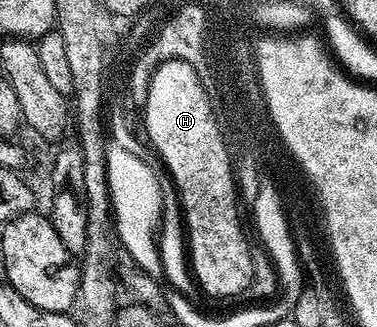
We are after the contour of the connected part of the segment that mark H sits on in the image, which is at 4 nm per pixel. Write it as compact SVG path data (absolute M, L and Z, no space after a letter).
M168 61L159 66L151 77L144 114L144 129L150 136L149 144L154 145L155 151L162 156L163 163L170 168L174 185L178 188L177 196L181 202L185 236L188 238L188 258L194 281L200 286L201 292L206 292L210 297L245 294L253 278L253 261L250 254L251 242L246 239L242 221L238 218L240 196L236 188L236 169L232 164L232 153L229 153L231 150L222 136L222 129L210 105L210 97L188 62Z

